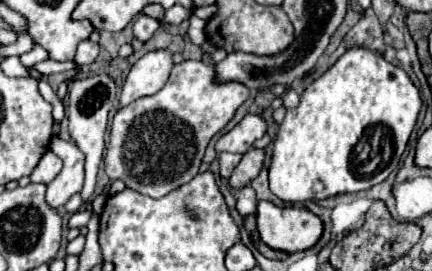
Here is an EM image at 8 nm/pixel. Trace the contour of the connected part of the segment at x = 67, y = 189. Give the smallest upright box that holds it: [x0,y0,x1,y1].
[46,135,84,209]

